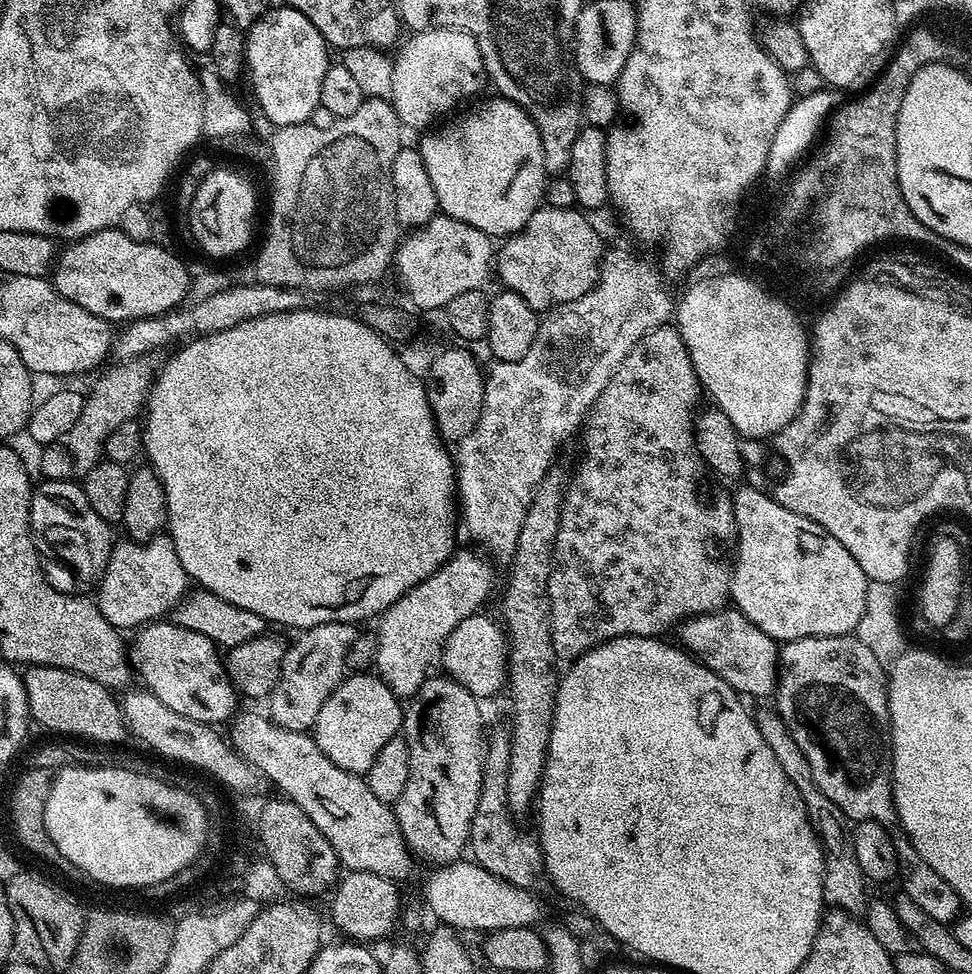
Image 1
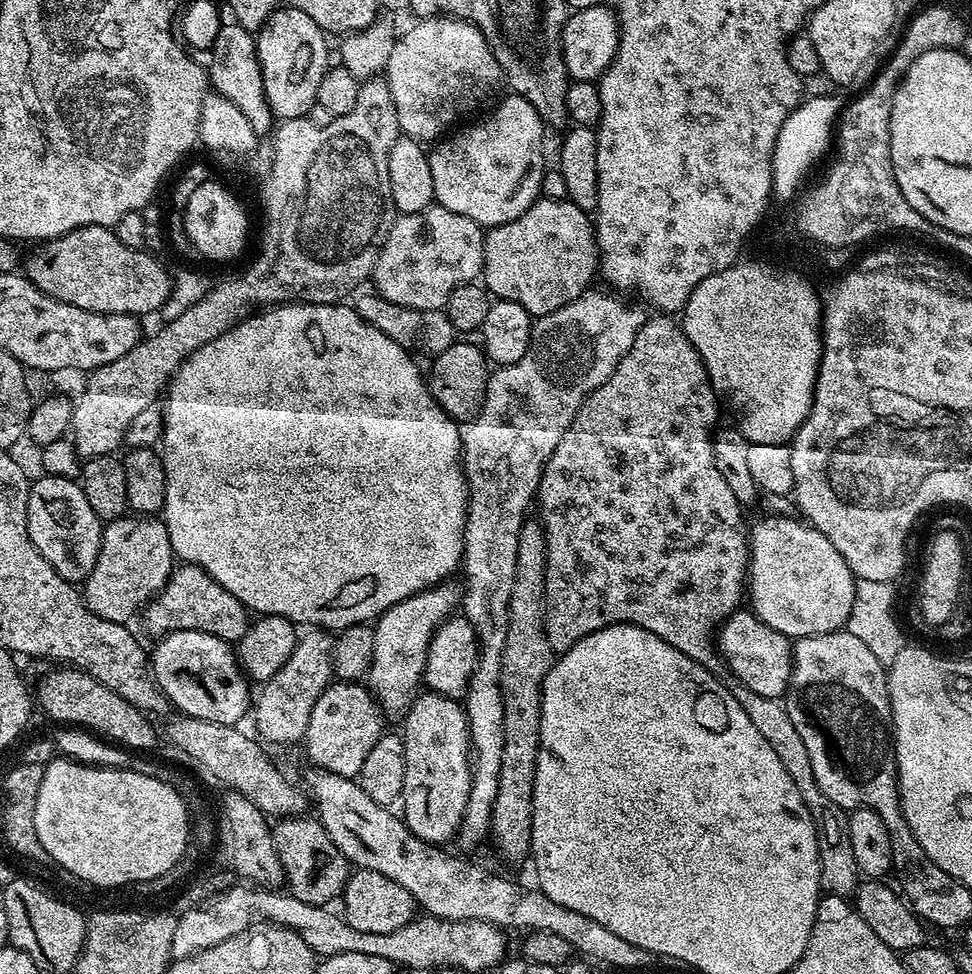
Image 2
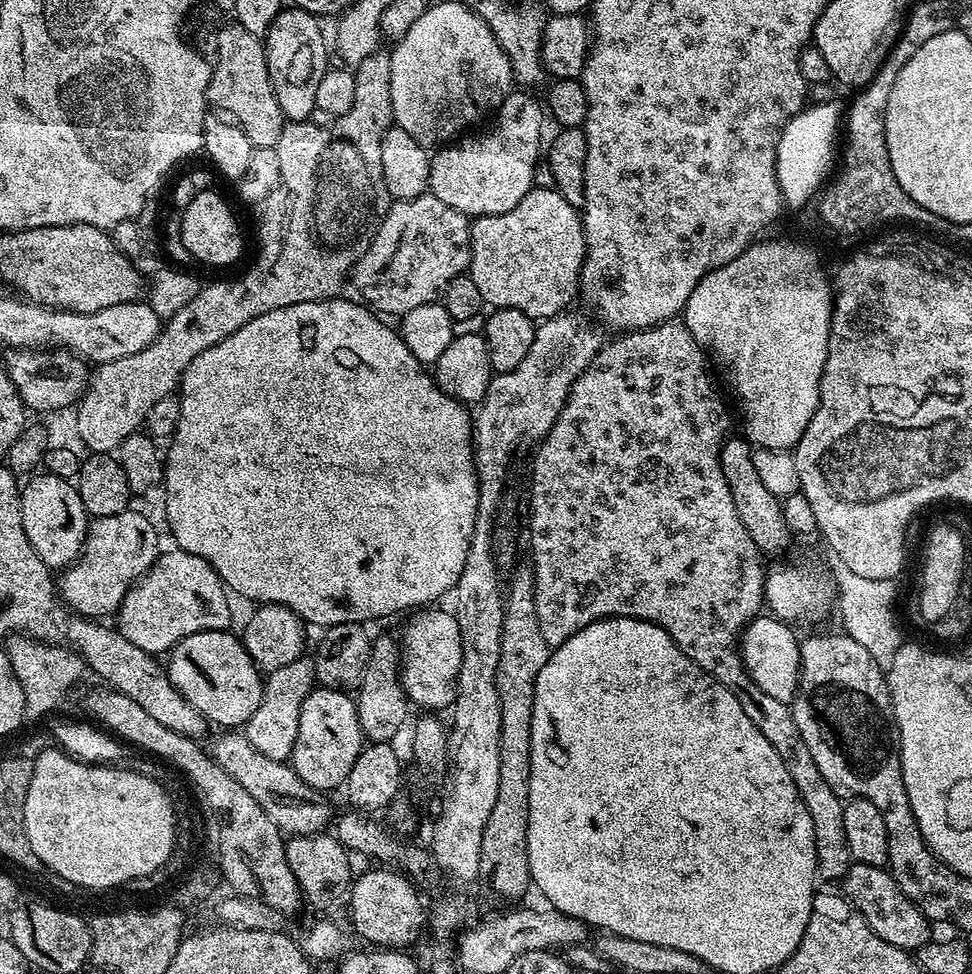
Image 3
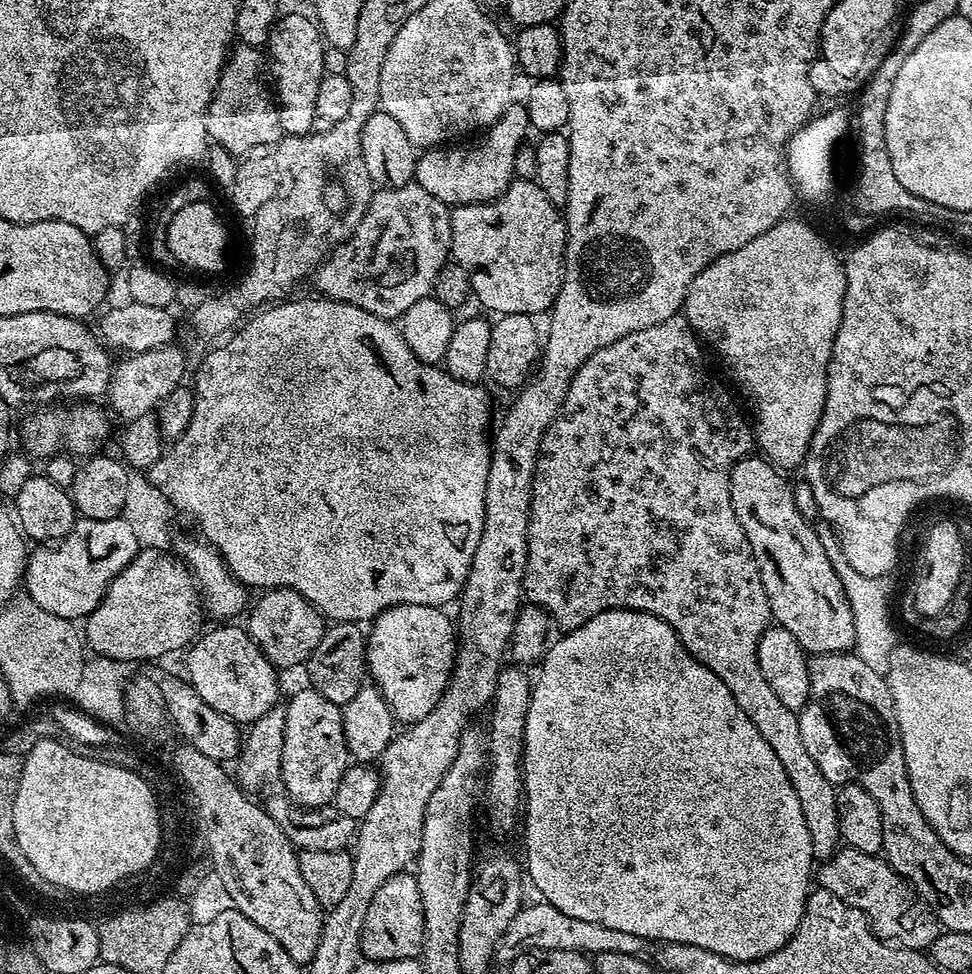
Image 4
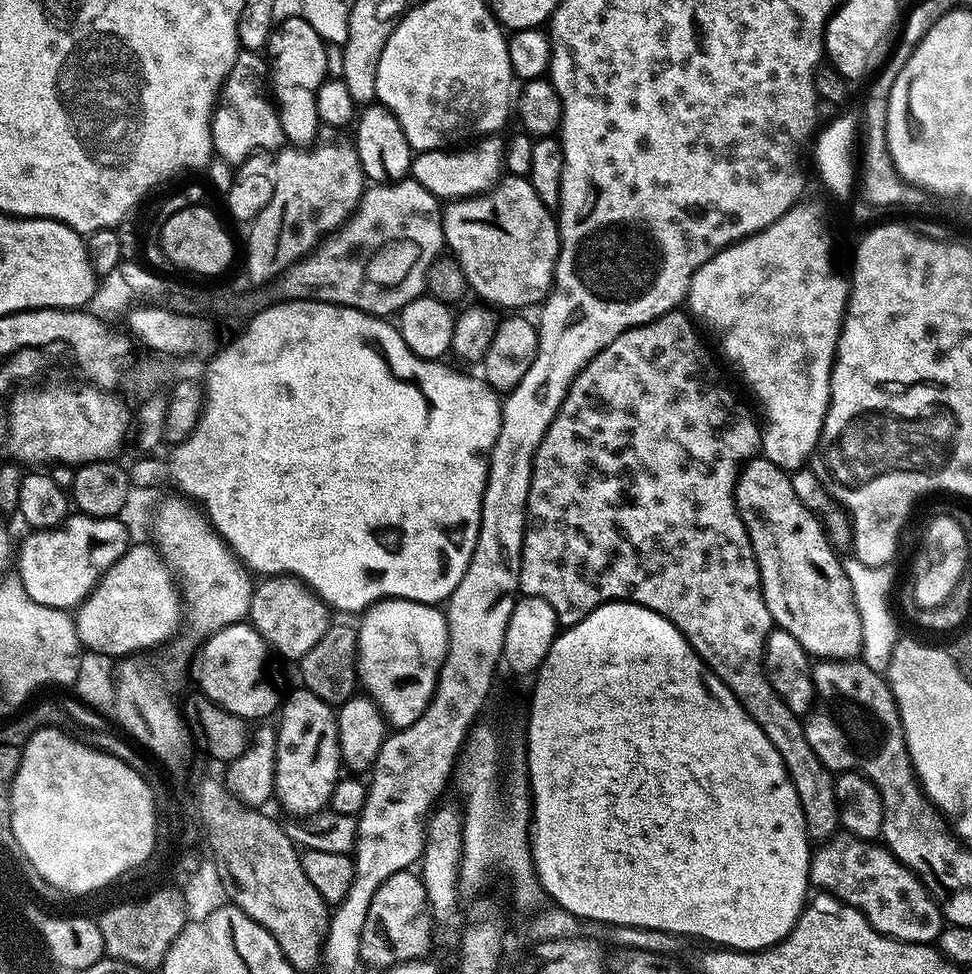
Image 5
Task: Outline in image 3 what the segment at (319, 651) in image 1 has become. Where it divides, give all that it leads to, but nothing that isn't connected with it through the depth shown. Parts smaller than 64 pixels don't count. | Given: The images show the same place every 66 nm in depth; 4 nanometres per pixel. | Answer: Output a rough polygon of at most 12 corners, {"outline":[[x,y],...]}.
{"outline":[[301,658],[267,673],[262,702],[242,734],[287,761],[302,702],[317,683]]}

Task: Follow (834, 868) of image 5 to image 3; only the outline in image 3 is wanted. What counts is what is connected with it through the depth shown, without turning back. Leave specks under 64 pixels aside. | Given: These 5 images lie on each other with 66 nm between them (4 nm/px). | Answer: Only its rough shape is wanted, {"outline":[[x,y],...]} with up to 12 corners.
{"outline":[[853,863],[843,895],[870,930],[905,950],[933,925],[887,867]]}

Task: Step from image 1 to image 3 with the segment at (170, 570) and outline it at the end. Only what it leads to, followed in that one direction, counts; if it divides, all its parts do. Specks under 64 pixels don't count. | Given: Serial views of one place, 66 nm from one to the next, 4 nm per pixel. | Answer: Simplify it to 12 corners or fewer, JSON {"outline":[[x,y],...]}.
{"outline":[[129,510],[88,525],[88,564],[58,576],[75,615],[108,618],[162,551]]}

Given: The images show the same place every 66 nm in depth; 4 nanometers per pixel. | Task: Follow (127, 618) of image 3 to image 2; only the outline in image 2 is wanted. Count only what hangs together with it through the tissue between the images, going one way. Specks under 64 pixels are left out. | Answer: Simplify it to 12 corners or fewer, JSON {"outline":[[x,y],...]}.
{"outline":[[173,567],[148,601],[156,638],[198,630],[238,642],[248,609],[206,570]]}

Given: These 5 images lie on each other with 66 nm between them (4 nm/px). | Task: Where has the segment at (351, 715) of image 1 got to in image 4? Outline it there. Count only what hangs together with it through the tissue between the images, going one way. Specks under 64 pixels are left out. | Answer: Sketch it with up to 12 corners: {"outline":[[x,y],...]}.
{"outline":[[312,687],[284,708],[289,800],[332,804],[350,766],[344,713]]}

